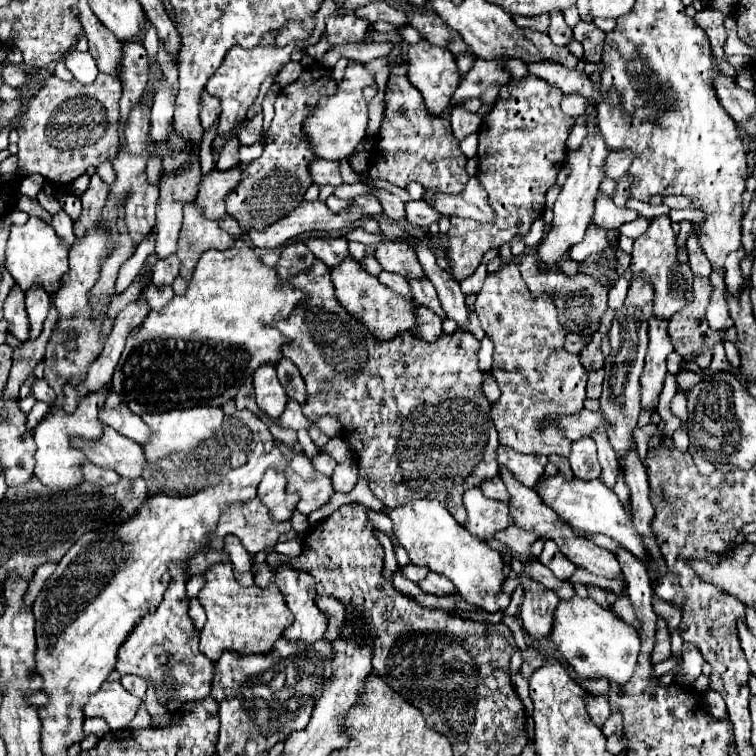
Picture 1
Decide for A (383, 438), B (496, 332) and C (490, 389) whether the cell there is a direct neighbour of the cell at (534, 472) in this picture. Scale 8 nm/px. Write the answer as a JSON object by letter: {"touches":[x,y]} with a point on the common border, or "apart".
{"A":{"touches":[495,456]},"B":{"touches":[522,452]},"C":"apart"}

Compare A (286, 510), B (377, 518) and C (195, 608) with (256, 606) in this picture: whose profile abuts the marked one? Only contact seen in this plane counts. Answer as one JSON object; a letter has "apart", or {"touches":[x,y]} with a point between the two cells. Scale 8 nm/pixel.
{"A":"apart","B":"apart","C":{"touches":[205,613]}}

